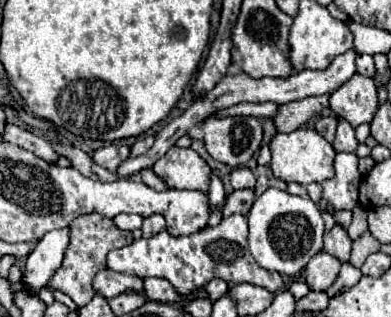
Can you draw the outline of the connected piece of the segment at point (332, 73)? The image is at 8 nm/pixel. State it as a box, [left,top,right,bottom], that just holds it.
[121,50,355,178]

